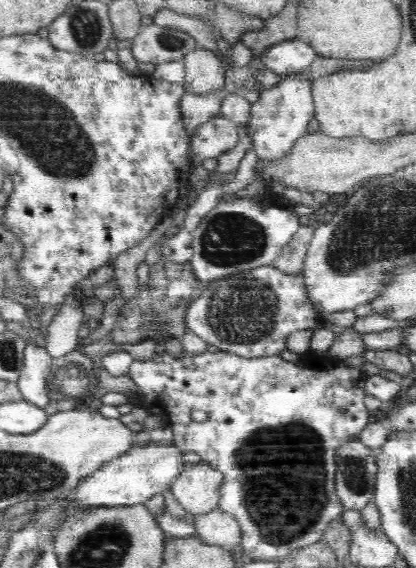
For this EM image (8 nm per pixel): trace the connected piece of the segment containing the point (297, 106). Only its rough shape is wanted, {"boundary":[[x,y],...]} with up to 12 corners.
{"boundary":[[282,79],[251,104],[257,158],[284,155],[315,117],[311,80]]}

